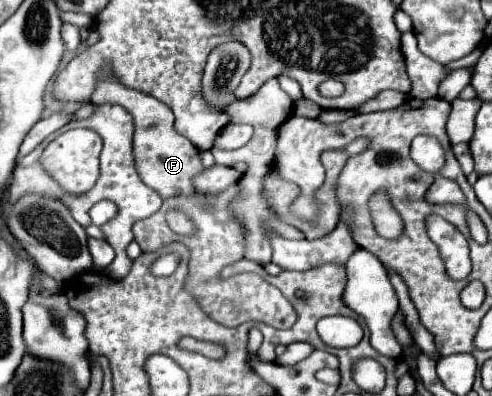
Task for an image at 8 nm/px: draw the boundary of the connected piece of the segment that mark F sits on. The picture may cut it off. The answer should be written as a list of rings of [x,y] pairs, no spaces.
[[[104,69],[102,79],[98,83],[96,93],[92,95],[92,103],[114,103],[124,107],[134,117],[133,154],[138,173],[148,187],[160,193],[162,199],[168,199],[172,195],[188,195],[194,191],[192,177],[202,173],[204,165],[200,161],[200,151],[174,129],[174,117],[172,109],[158,101],[152,95],[128,89],[120,83],[114,83],[112,71]]]

